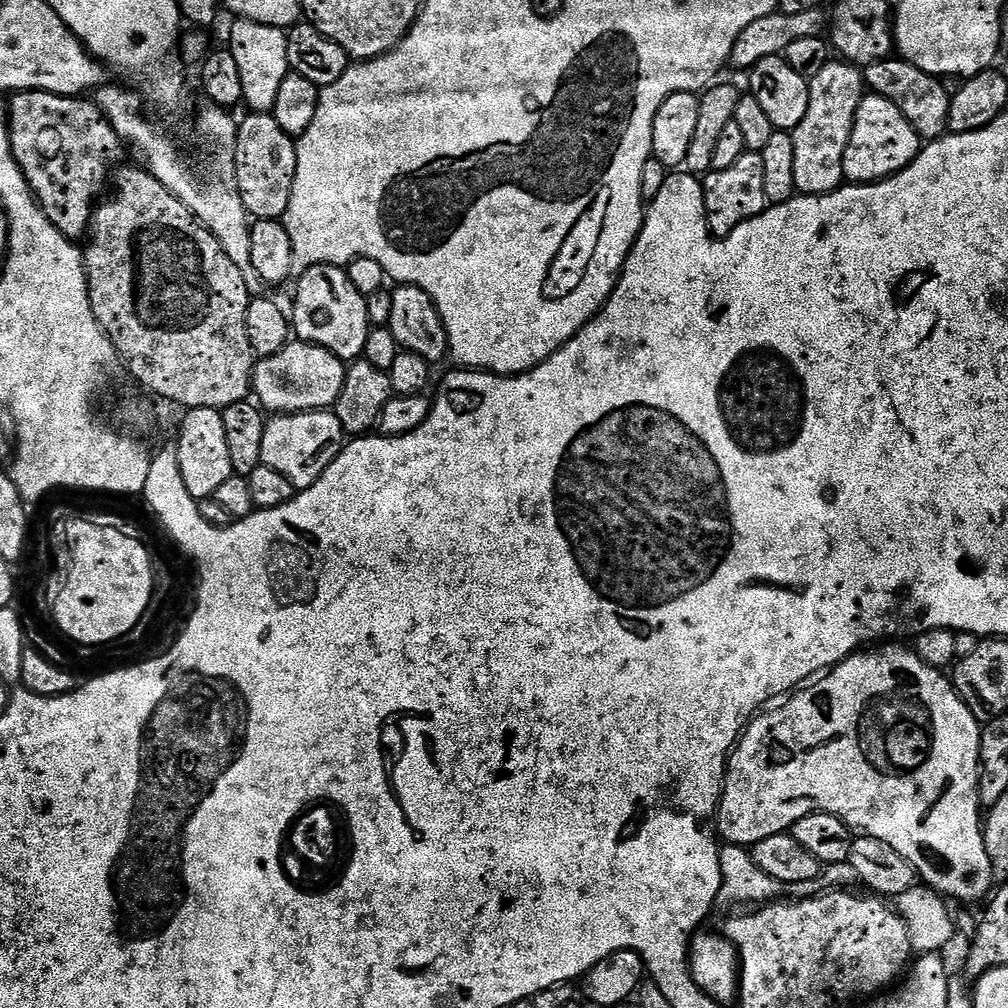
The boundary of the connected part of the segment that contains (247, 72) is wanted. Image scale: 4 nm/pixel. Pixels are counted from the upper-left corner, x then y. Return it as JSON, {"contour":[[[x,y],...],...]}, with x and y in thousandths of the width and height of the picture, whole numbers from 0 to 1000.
{"contour":[[[234,20],[230,33],[226,36],[225,51],[232,54],[232,62],[236,62],[236,74],[240,76],[241,102],[247,103],[254,113],[269,112],[272,101],[276,98],[276,89],[280,85],[280,77],[288,70],[286,65],[286,33],[283,29],[272,26],[260,26],[256,22]]]}

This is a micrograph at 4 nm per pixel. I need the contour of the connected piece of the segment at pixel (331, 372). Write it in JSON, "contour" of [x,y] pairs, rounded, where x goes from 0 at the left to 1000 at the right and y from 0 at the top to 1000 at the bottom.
{"contour":[[[288,339],[276,347],[276,351],[253,358],[250,371],[252,393],[255,393],[257,404],[270,411],[325,407],[332,402],[339,387],[342,368],[342,358],[336,357],[330,349],[314,341]]]}

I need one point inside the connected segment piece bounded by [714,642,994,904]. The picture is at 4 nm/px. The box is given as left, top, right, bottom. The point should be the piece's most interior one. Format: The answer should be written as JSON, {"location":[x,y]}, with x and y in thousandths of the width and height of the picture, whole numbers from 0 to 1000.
{"location":[875,735]}

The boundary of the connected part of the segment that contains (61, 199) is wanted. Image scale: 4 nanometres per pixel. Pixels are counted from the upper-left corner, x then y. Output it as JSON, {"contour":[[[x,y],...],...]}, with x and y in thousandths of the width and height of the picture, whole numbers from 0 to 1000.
{"contour":[[[17,91],[11,99],[12,103],[7,104],[8,135],[12,139],[14,157],[46,216],[50,216],[52,223],[65,237],[78,239],[78,234],[80,237],[90,223],[91,211],[100,197],[103,182],[106,179],[108,182],[109,172],[122,160],[119,158],[125,148],[124,140],[120,132],[107,122],[102,106],[98,102],[90,103],[87,100],[90,98],[56,95],[52,91]]]}

